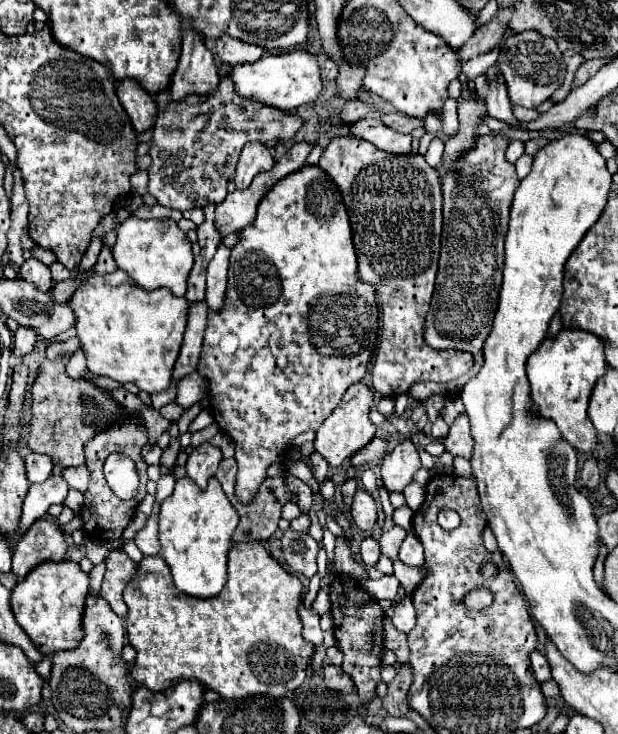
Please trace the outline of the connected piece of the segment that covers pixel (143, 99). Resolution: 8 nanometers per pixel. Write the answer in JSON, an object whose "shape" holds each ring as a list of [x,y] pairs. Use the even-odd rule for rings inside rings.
{"shape":[[[123,80],[117,84],[117,96],[127,116],[131,118],[135,132],[153,128],[157,118],[157,104],[147,90],[143,90],[135,80]]]}

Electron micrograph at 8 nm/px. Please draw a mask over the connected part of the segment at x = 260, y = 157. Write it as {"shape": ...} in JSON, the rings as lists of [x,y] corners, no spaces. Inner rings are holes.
{"shape":[[[251,142],[243,148],[241,152],[241,158],[239,158],[239,164],[237,164],[237,172],[235,172],[235,186],[239,190],[243,188],[249,188],[251,180],[259,174],[259,172],[267,172],[271,170],[275,164],[269,148],[265,148],[263,144],[259,142]]]}

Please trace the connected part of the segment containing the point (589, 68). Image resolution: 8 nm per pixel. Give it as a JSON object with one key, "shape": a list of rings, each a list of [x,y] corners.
{"shape":[[[589,60],[589,62],[583,62],[581,66],[579,66],[579,70],[577,70],[577,76],[575,76],[575,82],[573,82],[573,86],[577,88],[577,86],[581,86],[583,82],[587,82],[597,70],[599,70],[599,66],[601,66],[601,62],[599,60]]]}

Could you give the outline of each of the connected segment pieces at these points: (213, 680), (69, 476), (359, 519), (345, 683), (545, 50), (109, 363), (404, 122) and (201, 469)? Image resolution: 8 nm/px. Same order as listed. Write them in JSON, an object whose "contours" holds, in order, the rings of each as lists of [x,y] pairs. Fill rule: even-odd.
{"contours":[[[[261,542],[233,544],[229,550],[229,578],[219,596],[201,600],[191,598],[175,588],[167,562],[161,556],[143,556],[137,576],[129,580],[123,590],[127,612],[127,638],[135,648],[137,658],[131,668],[131,678],[153,692],[165,690],[165,682],[199,680],[209,690],[219,692],[225,700],[247,698],[255,694],[285,696],[297,690],[309,668],[313,656],[313,644],[303,640],[301,618],[297,606],[301,602],[301,582],[293,574],[285,572],[275,558],[267,554]]],[[[85,466],[77,468],[63,468],[61,476],[67,480],[67,484],[79,492],[85,492],[89,484],[89,470]]],[[[359,488],[357,494],[355,494],[355,500],[351,504],[351,516],[353,516],[355,526],[361,528],[361,530],[365,530],[365,532],[371,530],[375,526],[375,522],[377,522],[375,500],[363,488]]],[[[327,664],[323,668],[323,682],[329,690],[337,690],[337,692],[343,692],[343,694],[351,694],[355,692],[355,686],[353,686],[353,680],[343,672],[341,666],[333,666],[333,664]]],[[[531,30],[503,40],[503,48],[501,48],[497,66],[505,78],[511,102],[515,106],[523,106],[523,108],[537,108],[563,84],[563,78],[565,78],[563,54],[559,52],[555,40],[543,38]]],[[[115,270],[105,276],[93,274],[73,292],[69,304],[77,316],[77,336],[91,374],[107,376],[121,384],[133,382],[149,394],[169,388],[179,342],[183,342],[187,326],[187,298],[175,296],[169,288],[147,292],[129,280],[123,270]]],[[[401,112],[383,114],[381,120],[383,120],[389,128],[393,128],[393,130],[397,130],[397,132],[403,132],[403,134],[409,134],[409,132],[413,132],[415,128],[423,128],[423,126],[425,126],[423,120],[419,120],[419,118],[411,118],[411,116],[405,116],[405,114],[401,114]]],[[[201,444],[199,448],[195,448],[189,454],[187,460],[187,476],[197,482],[199,488],[207,488],[207,482],[211,476],[215,476],[219,462],[221,462],[223,454],[217,446],[213,444]]]]}

